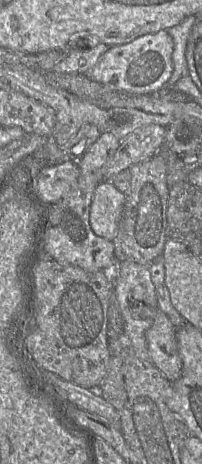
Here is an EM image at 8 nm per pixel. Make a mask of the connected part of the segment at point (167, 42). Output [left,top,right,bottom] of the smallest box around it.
[85,32,174,94]

